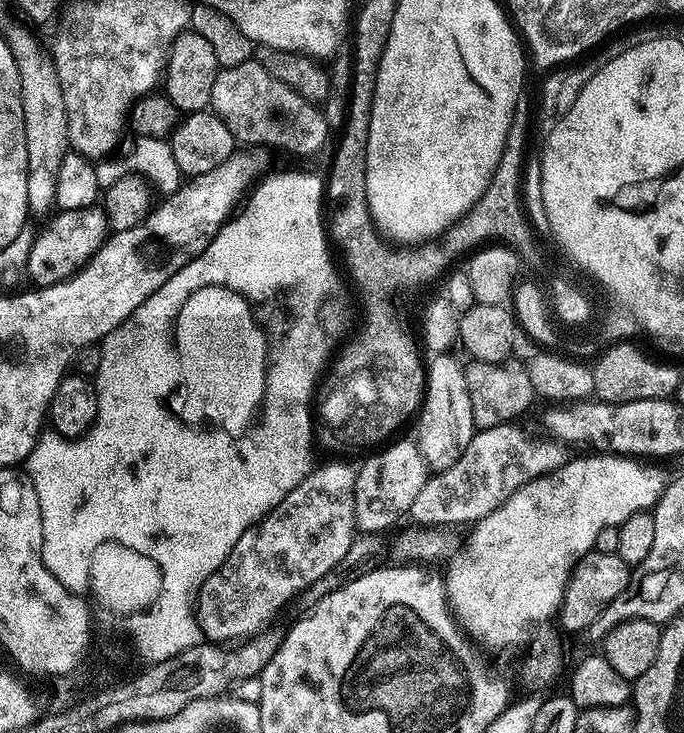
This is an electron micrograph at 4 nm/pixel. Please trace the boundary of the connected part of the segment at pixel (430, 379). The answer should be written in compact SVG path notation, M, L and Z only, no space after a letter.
M437 353L429 359L425 371L425 389L418 410L416 441L431 471L449 469L469 446L476 431L466 387L465 367L451 353Z

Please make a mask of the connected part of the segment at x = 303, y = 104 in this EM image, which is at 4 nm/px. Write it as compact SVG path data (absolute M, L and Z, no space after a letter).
M255 59L242 66L221 68L216 73L210 108L222 122L226 122L230 134L241 145L261 144L264 148L281 148L292 156L312 156L328 140L328 120L316 109L319 107L286 86L286 82L278 82L278 78L274 78L274 74L266 71Z

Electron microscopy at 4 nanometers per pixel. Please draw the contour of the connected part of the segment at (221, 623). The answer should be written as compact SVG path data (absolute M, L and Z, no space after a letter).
M332 458L329 464L317 463L309 472L307 478L302 482L298 482L298 486L294 486L294 490L290 490L290 494L286 494L286 498L282 498L282 502L278 502L278 506L274 506L274 510L270 510L266 515L258 521L254 526L250 526L246 530L246 534L242 534L242 538L238 538L238 542L234 546L234 550L230 550L230 554L226 558L226 562L222 562L222 566L218 566L218 570L214 570L214 574L210 574L210 578L206 578L206 582L202 582L199 592L196 593L196 623L199 631L202 633L205 641L218 644L221 646L232 646L237 642L245 642L253 637L259 636L269 631L272 623L280 616L280 611L291 602L292 599L303 597L304 593L312 584L319 580L331 577L331 572L335 573L340 567L340 563L346 558L346 554L350 550L354 537L357 535L356 515L354 514L354 490L356 489L356 473L355 467L344 461L344 458Z

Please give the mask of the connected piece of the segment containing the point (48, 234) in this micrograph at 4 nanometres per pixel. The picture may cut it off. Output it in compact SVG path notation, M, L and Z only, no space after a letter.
M100 206L57 211L52 218L45 228L41 227L37 231L28 255L26 273L28 272L29 278L33 280L31 283L37 288L45 288L70 278L102 247L110 235L108 220Z

